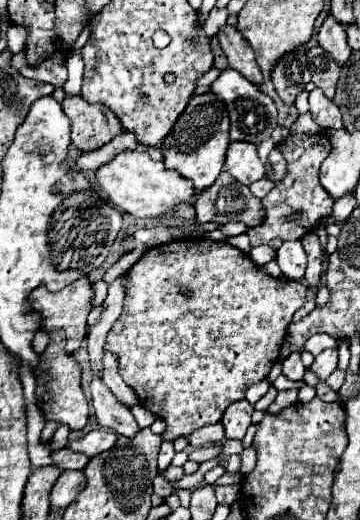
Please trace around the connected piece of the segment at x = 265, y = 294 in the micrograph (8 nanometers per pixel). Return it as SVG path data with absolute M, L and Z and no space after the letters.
M180 239L180 241L172 241L172 243L164 243L164 245L152 247L130 269L124 287L126 287L124 309L122 309L122 315L112 325L112 329L110 329L108 337L106 337L104 349L108 349L108 351L118 355L118 361L120 361L118 363L118 373L122 375L124 383L134 389L134 393L138 395L142 407L146 407L150 413L154 413L156 417L160 417L166 423L166 431L162 433L162 441L174 441L178 435L190 435L192 431L196 431L196 429L200 429L204 425L218 423L230 403L244 399L246 389L250 385L262 381L270 373L270 369L274 367L274 363L280 357L280 347L284 343L284 337L286 337L288 325L292 321L292 315L306 303L306 293L308 293L306 285L302 285L302 283L280 281L280 279L264 273L248 257L248 253L242 253L240 249L236 249L236 247L232 247L232 245L228 245L224 241L218 243L218 241L210 241L210 239Z

